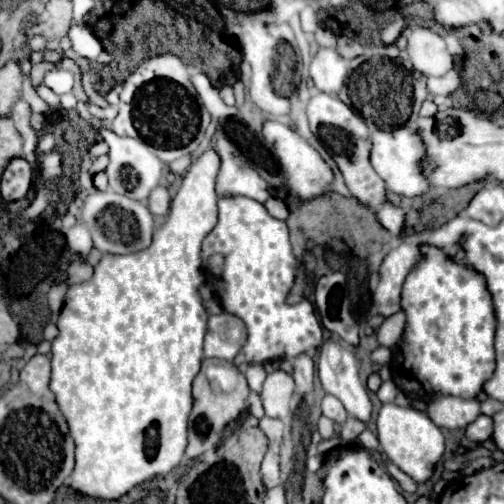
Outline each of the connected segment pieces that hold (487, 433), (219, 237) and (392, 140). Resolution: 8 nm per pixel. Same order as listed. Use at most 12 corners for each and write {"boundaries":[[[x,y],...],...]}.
{"boundaries":[[[480,415],[468,425],[466,437],[482,443],[492,437],[492,417]],[[222,197],[202,259],[224,255],[224,311],[248,327],[234,363],[314,355],[312,303],[286,223]],[[414,127],[374,131],[370,161],[388,191],[430,189]]]}

